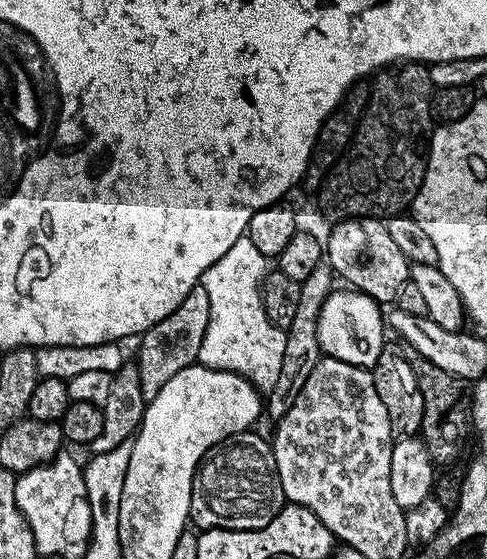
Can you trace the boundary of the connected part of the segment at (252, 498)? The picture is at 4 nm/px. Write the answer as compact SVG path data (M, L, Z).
M256 431L240 432L215 445L202 458L193 475L190 521L198 529L230 528L251 530L265 528L271 518L280 514L286 503L283 486L279 482L273 445L268 439L256 436Z

